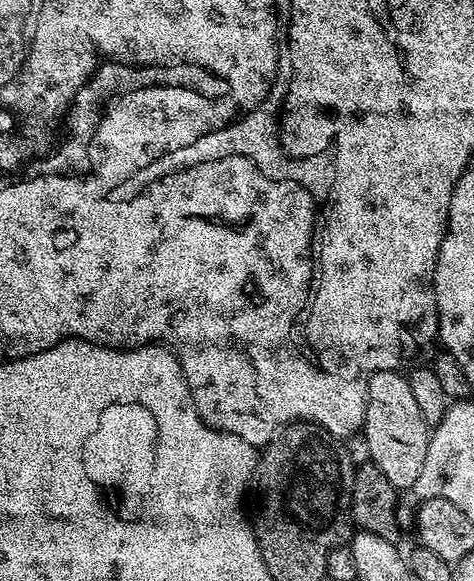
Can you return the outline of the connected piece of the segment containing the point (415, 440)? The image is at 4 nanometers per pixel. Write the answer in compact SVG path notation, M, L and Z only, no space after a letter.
M379 370L368 375L368 399L366 400L366 416L364 417L364 428L362 439L364 446L368 449L367 457L378 468L382 468L382 476L394 484L398 492L411 491L414 480L418 480L418 472L422 472L422 463L426 460L428 451L428 439L430 428L426 420L422 420L422 411L410 392L407 373L400 370Z

